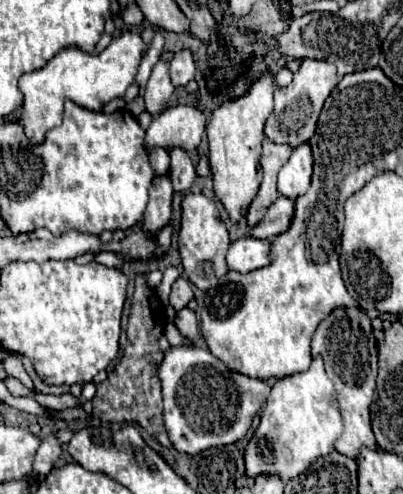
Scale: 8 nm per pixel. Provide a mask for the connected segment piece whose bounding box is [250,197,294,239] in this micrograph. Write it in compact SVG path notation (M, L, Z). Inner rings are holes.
M278 197L264 215L264 221L260 221L256 229L250 229L250 235L260 239L274 239L288 231L292 217L294 217L294 199Z

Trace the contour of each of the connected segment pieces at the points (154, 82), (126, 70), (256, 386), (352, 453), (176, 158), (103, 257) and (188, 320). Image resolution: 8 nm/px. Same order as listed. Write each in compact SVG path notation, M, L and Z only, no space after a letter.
M158 61L148 79L146 93L144 93L146 111L152 115L152 119L156 119L166 109L172 91L174 91L174 85L170 83L170 77L168 77L168 63Z
M126 31L120 37L112 39L112 43L98 55L86 53L78 47L66 47L42 69L22 75L20 91L24 93L24 105L20 123L24 125L26 137L40 143L48 129L60 125L64 97L92 111L100 111L108 101L122 97L136 79L138 65L146 55L146 47L148 45L142 41L142 35L138 31Z
M194 345L168 349L158 377L162 381L166 433L176 451L190 455L242 439L270 393L266 381L230 371L208 349L198 349Z
M336 307L326 319L320 321L312 337L312 355L320 355L324 359L326 373L336 387L338 409L344 421L344 433L336 441L336 451L356 459L362 445L376 449L376 439L370 427L370 403L378 375L378 341L372 333L372 321L366 311L360 307Z
M172 149L170 151L170 167L172 167L174 191L176 193L188 191L194 185L194 181L196 181L194 163L188 157L188 153L184 153L184 149Z
M98 253L94 261L100 265L106 265L106 267L120 267L124 263L124 261L120 261L120 257L116 257L116 253Z
M182 309L176 313L176 327L182 333L182 337L186 337L188 341L194 341L200 335L196 315L190 309Z

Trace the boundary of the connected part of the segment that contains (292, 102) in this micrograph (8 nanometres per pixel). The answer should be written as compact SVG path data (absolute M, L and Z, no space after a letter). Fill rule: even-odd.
M302 59L302 65L296 71L292 83L288 87L274 91L274 111L268 117L266 127L264 127L266 139L272 143L284 143L290 147L298 147L298 145L310 141L316 131L316 123L318 123L318 115L322 111L322 105L336 85L338 85L338 77L336 77L334 65L328 65L326 61Z

